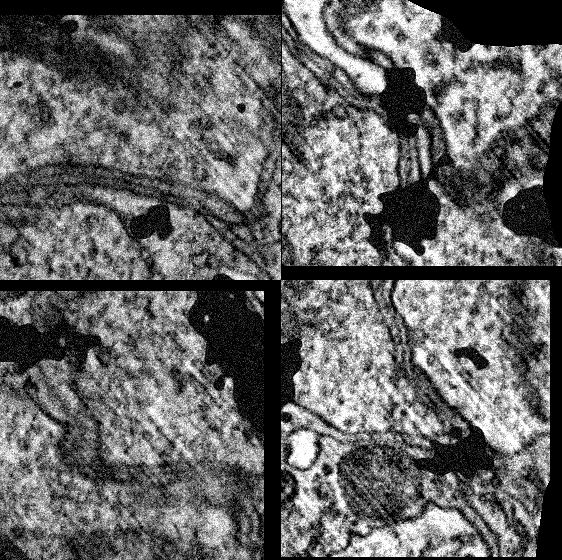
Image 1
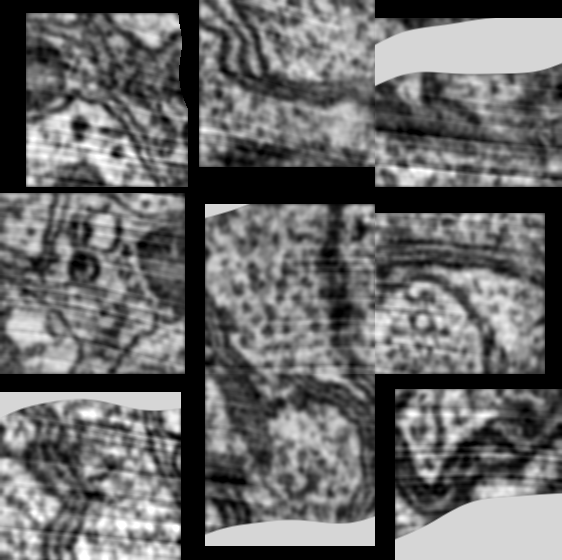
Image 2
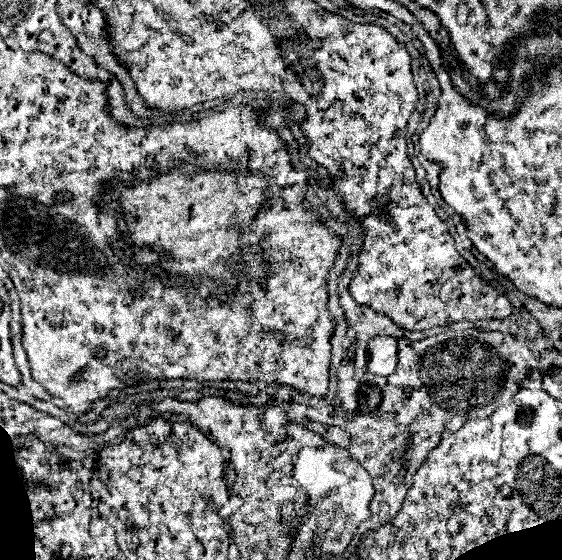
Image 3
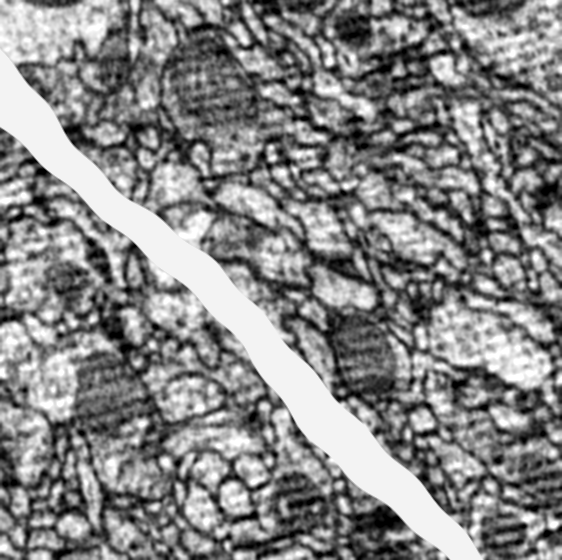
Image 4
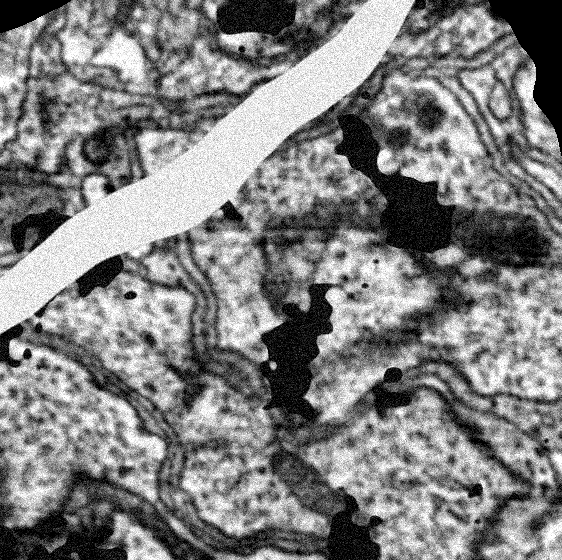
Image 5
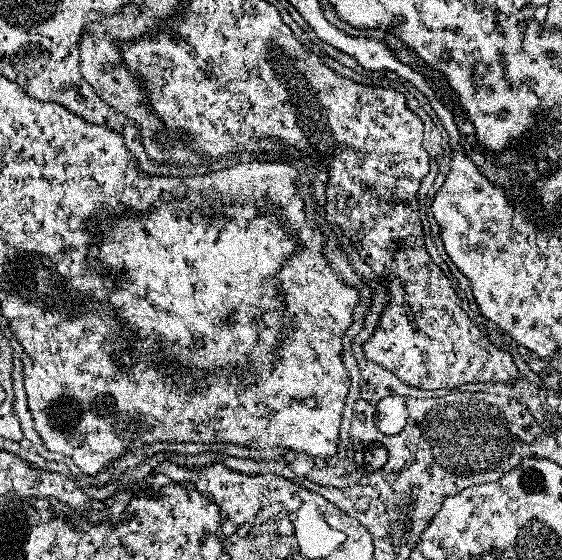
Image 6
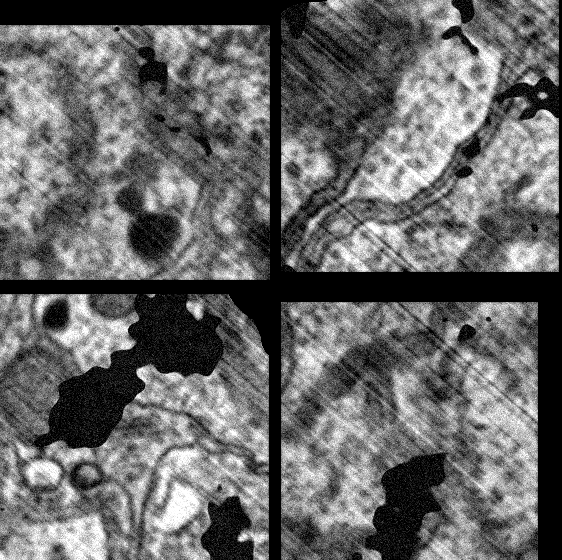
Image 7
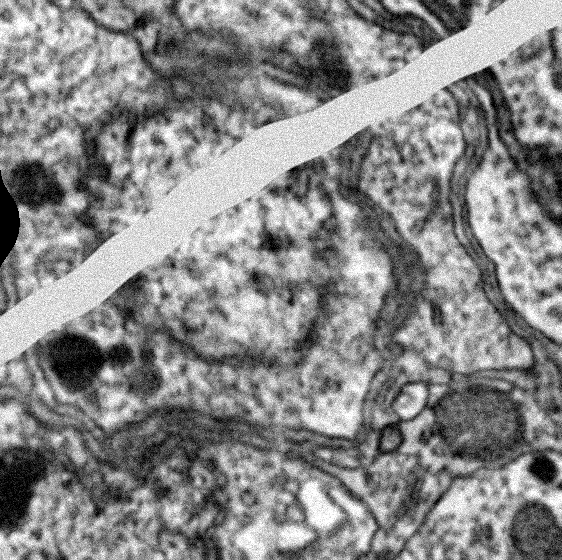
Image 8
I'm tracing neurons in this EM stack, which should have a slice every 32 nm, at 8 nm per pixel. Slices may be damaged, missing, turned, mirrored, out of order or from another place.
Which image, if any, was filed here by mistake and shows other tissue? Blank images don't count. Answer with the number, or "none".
4

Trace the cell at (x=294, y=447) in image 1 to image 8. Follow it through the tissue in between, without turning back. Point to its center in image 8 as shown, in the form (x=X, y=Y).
(x=411, y=402)

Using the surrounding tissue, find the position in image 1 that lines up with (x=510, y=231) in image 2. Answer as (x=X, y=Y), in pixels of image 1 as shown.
(x=179, y=166)

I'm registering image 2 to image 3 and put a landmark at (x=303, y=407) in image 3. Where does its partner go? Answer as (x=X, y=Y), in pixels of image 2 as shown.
(x=18, y=269)

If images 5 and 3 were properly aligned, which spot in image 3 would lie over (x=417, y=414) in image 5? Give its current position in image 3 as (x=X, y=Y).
(x=168, y=80)

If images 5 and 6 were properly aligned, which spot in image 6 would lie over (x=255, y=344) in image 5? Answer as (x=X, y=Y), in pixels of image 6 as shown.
(x=315, y=280)

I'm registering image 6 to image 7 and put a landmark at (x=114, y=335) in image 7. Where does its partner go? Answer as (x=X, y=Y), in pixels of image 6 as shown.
(x=498, y=530)

